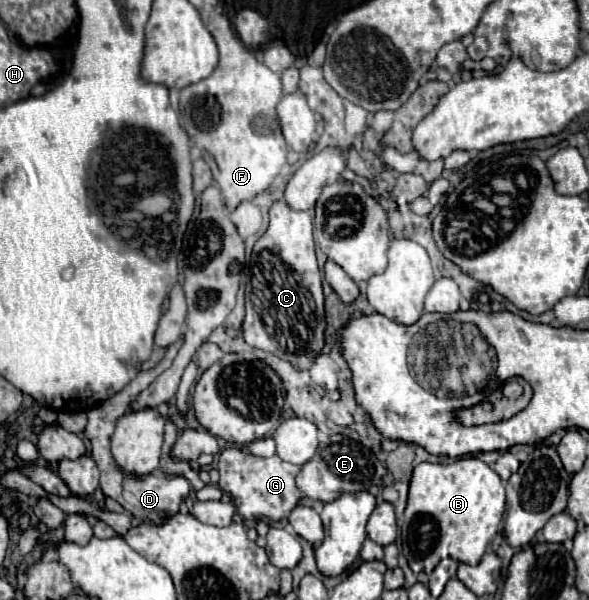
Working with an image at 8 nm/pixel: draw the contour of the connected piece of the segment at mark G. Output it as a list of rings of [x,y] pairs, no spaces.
[[[226,447],[218,457],[220,483],[218,487],[232,495],[232,501],[238,513],[246,521],[266,521],[270,527],[284,527],[290,511],[300,505],[302,491],[296,487],[296,475],[300,473],[298,465],[282,461],[278,455],[268,459],[242,453],[238,447]]]

